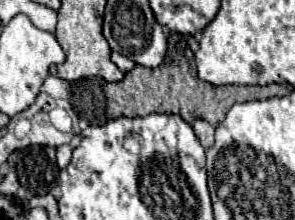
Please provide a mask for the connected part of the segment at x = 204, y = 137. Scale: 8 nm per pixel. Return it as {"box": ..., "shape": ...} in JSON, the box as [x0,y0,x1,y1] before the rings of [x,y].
{"box":[192,119,214,149],"shape":[[[204,119],[194,121],[192,127],[194,127],[194,133],[196,133],[198,141],[202,143],[202,147],[204,147],[204,149],[212,147],[212,143],[214,143],[214,127],[212,127],[208,121],[204,121]]]}

